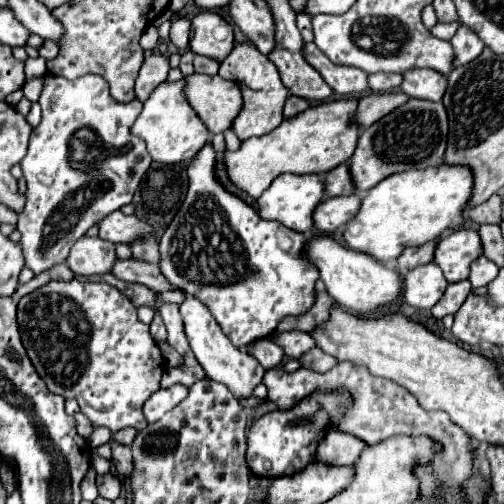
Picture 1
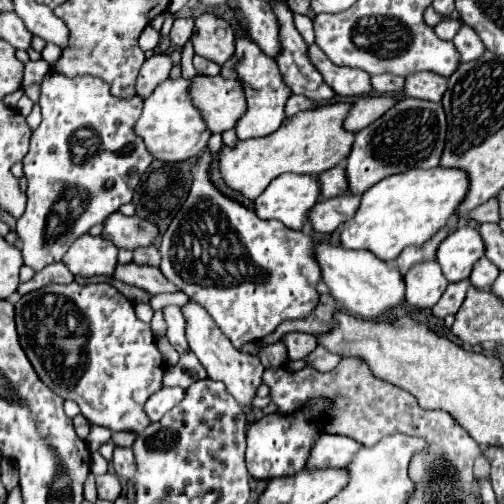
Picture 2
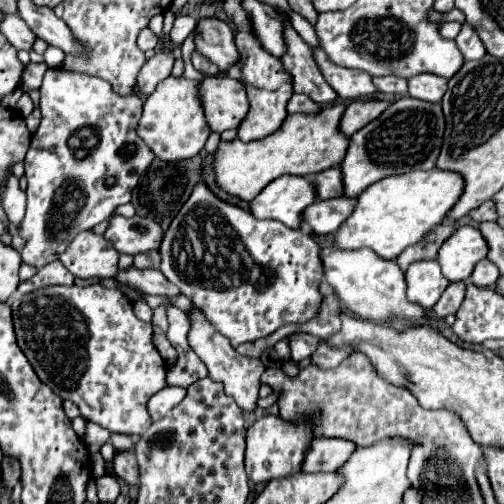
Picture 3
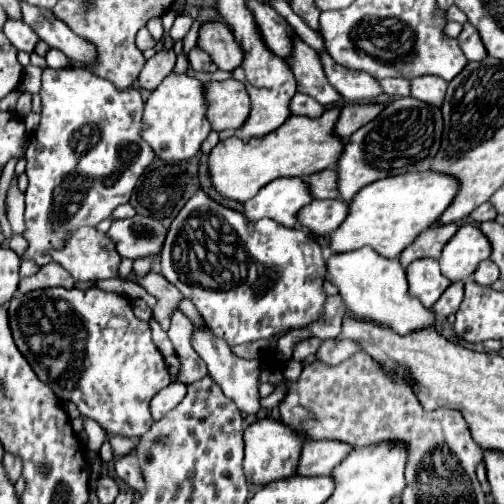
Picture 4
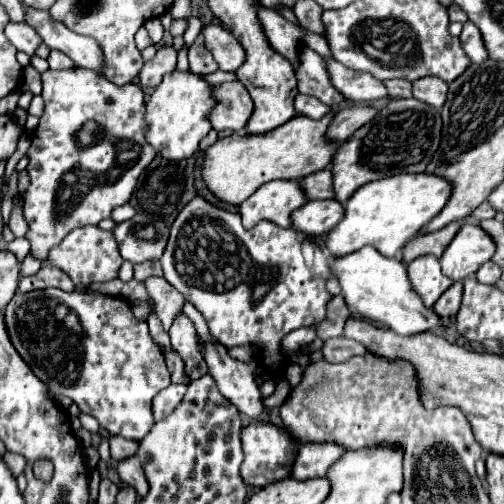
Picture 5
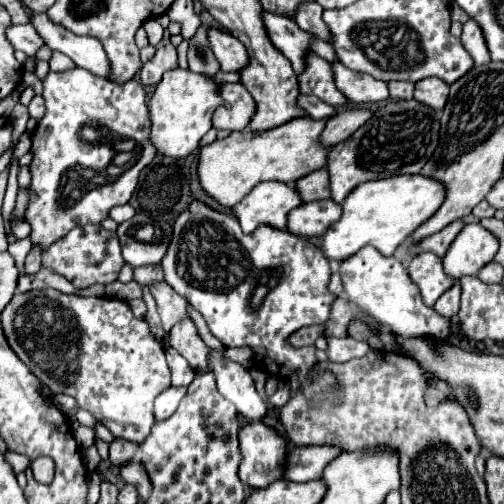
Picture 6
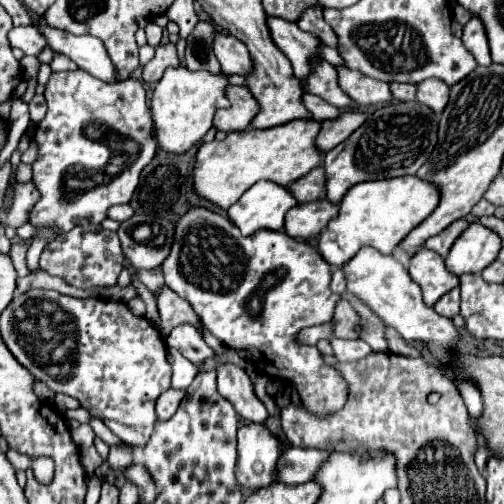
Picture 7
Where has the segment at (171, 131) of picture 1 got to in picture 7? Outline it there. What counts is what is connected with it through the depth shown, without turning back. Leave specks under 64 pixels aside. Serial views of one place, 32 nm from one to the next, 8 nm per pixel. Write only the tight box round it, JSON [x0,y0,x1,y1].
[152,66,230,154]

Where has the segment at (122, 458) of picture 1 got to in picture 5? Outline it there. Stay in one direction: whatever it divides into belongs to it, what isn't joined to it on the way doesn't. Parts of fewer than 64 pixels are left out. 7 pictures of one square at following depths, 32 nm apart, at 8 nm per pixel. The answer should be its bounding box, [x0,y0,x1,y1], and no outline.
[118,456,148,498]

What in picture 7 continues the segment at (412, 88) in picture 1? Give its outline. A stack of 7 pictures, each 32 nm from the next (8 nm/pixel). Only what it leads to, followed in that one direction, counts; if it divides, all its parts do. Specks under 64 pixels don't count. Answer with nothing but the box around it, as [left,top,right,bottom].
[416,80,450,114]

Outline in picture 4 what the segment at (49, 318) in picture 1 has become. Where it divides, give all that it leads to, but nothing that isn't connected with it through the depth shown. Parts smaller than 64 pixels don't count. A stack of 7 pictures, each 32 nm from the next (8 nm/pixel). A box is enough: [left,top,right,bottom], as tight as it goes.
[8,288,170,438]

